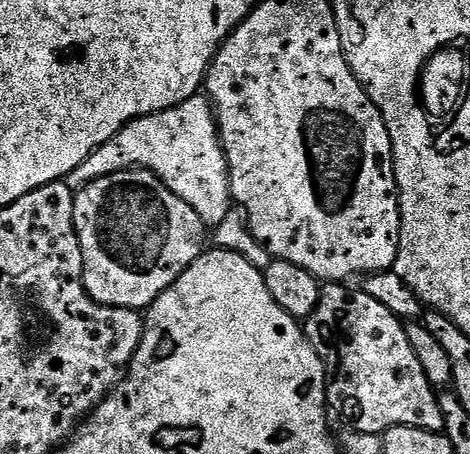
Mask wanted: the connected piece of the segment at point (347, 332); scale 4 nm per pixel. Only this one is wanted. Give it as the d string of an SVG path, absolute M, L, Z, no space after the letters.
M344 284L325 285L318 308L303 323L304 335L324 362L331 413L349 422L357 434L383 436L395 426L441 433L444 417L438 394L426 380L410 340L406 340L405 323L363 289L348 288Z

